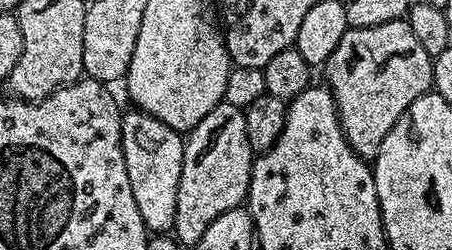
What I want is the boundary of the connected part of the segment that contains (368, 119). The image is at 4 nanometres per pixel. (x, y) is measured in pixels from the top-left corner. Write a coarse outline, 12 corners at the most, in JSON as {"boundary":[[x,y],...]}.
{"boundary":[[405,19],[347,28],[324,81],[352,151],[378,154],[431,92]]}

